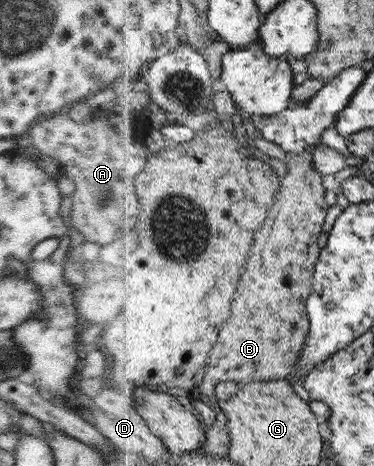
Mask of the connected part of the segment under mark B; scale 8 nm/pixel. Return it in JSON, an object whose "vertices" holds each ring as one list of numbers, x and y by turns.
{"vertices":[[307,149,296,155,287,154,287,174,282,180,277,203,273,206,265,226,257,231,252,254,249,255,245,273,239,280,234,301,234,313,223,326,221,335,211,353,209,366,201,382,193,391,214,407,215,387,223,381,236,381,246,384,254,381,277,380,290,377,301,361,301,355,308,345,313,331,313,320,309,315,309,298,316,292,316,269,320,263,322,247,319,243,323,235,323,225,327,221,331,205,327,203,325,177,315,167,314,150]]}

